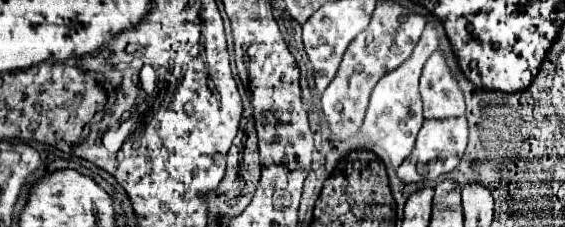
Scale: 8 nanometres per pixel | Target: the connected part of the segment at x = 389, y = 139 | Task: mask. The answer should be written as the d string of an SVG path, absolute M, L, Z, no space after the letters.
M432 23L426 25L418 45L414 47L414 53L410 55L410 59L406 59L402 65L398 65L396 69L388 71L374 87L372 95L370 95L370 105L366 111L366 119L362 125L360 135L352 137L354 143L350 147L350 151L354 149L378 149L384 155L378 155L386 169L388 165L394 167L394 171L402 165L402 161L412 153L414 149L414 141L416 135L420 131L420 125L424 121L422 117L422 99L418 93L418 79L420 79L420 71L424 67L424 61L438 49L438 31Z

